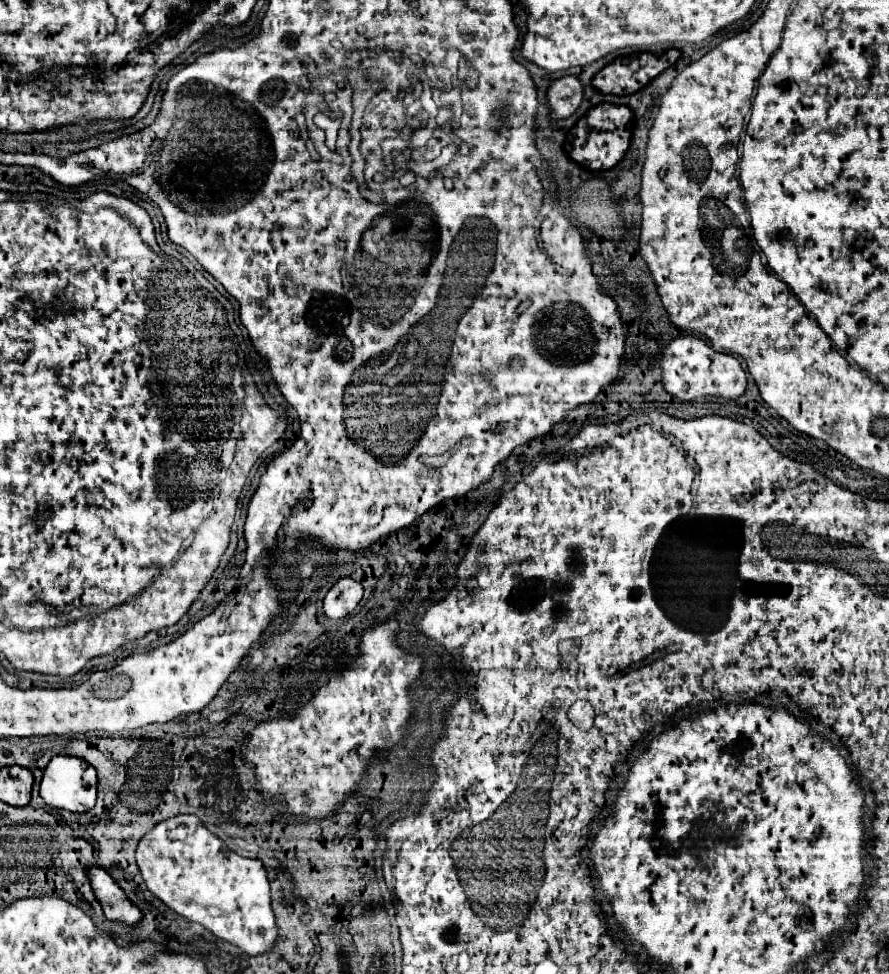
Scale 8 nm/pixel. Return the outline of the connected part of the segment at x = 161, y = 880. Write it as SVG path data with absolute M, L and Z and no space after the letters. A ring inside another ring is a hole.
M178 814L174 818L158 822L138 844L136 862L142 872L142 878L148 890L158 896L168 908L178 912L180 916L200 922L214 936L236 944L250 956L258 956L272 948L278 928L274 922L274 914L270 908L270 884L266 878L266 870L260 860L242 858L240 854L226 848L226 844L216 838L194 814Z

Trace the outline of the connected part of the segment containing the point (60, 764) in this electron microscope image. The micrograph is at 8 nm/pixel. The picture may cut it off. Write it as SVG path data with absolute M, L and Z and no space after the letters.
M54 756L44 770L40 782L40 796L46 804L54 808L64 808L70 812L86 812L96 804L96 770L86 760L76 756Z

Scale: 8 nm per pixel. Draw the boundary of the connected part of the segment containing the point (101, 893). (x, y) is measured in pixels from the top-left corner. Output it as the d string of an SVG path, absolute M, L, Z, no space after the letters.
M94 866L88 870L88 876L108 920L120 920L126 926L140 924L142 912L128 900L128 896L122 892L122 888L118 888L118 884L110 878L110 874L104 868Z

